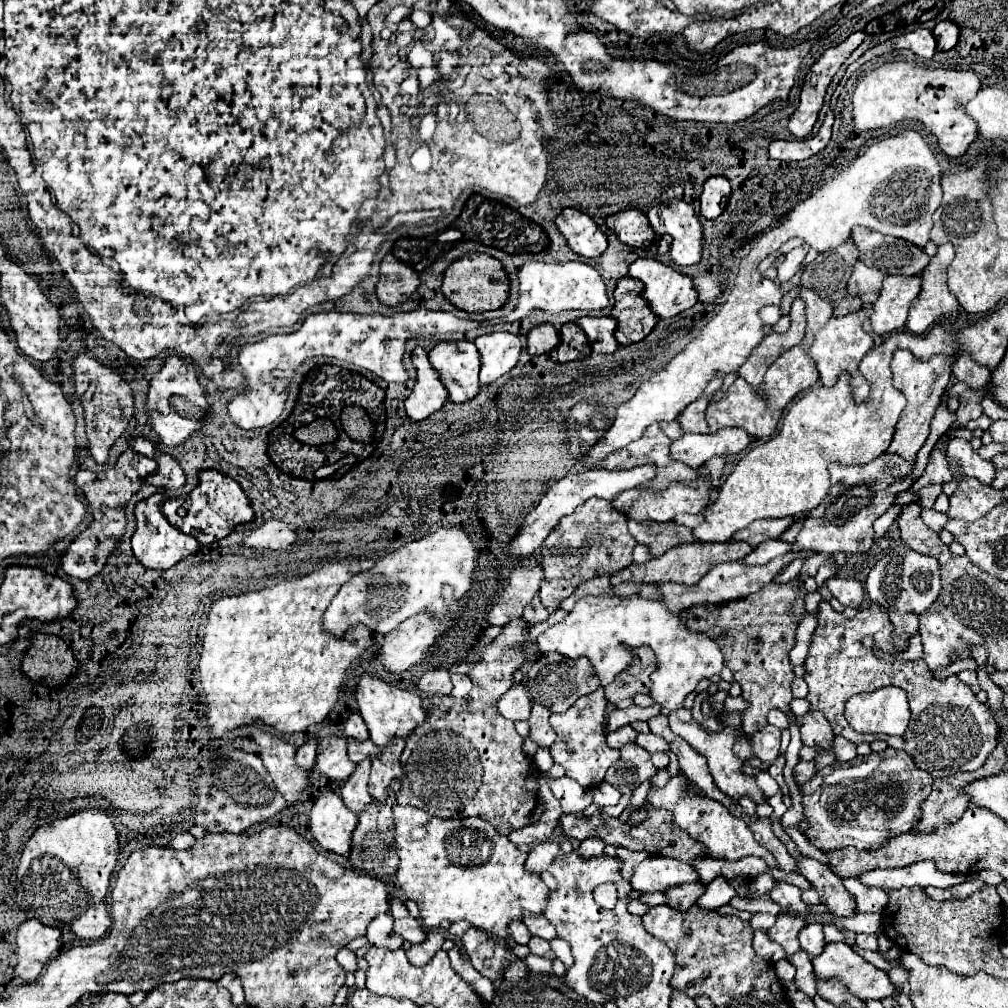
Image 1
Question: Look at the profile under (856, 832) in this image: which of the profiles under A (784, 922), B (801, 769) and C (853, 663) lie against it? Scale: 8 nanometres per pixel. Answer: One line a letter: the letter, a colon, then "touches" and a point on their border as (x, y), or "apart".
A: apart
B: touches (808, 779)
C: touches (912, 760)

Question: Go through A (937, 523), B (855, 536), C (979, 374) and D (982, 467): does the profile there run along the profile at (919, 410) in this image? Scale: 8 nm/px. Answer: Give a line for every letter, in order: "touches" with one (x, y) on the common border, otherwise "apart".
A: apart
B: touches (899, 457)
C: touches (950, 369)
D: apart

